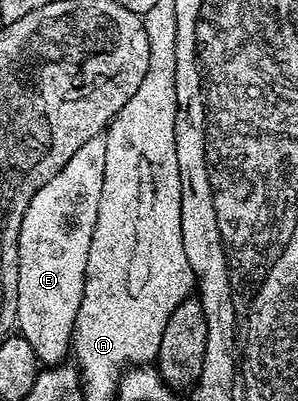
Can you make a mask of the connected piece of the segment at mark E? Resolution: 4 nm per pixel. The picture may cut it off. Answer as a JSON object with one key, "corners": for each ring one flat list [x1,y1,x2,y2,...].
{"corners":[[99,133,87,143,82,143,66,166,40,188,30,201,19,231,19,281,18,311,16,324,19,334,34,348,41,364,51,367,61,364,71,350,72,333,76,326,78,307,81,306,85,289,86,262,89,258,90,242,97,223,98,202,105,179,107,134]]}

